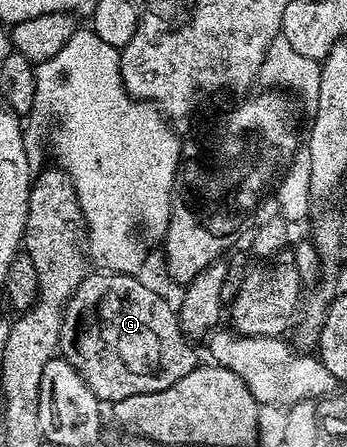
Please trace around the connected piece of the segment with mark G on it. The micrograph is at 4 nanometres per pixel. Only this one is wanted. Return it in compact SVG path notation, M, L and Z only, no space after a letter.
M86 273L65 305L61 320L60 357L66 358L75 372L83 376L83 384L95 392L98 402L102 404L112 404L143 392L163 392L163 388L171 388L171 384L187 376L187 372L199 364L197 350L193 347L196 345L181 329L181 319L174 303L172 306L159 291L152 290L139 279L131 274Z

